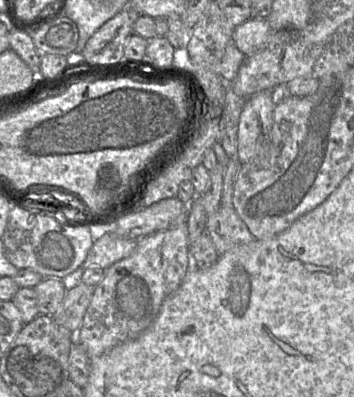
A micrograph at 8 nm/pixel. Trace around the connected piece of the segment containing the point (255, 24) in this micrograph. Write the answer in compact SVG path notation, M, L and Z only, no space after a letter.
M250 18L234 28L232 41L245 56L251 56L264 47L272 32L266 18Z

